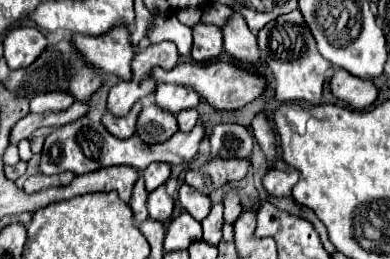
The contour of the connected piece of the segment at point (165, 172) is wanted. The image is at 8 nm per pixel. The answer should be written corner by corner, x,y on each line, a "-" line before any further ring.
152,163
144,171
144,181
146,181
146,191
154,191
156,187
164,185
170,177
170,165
166,163

